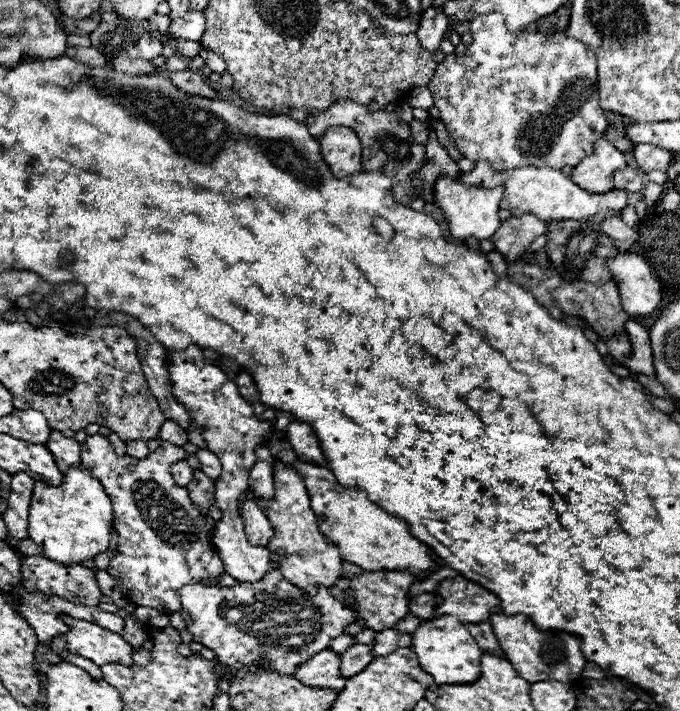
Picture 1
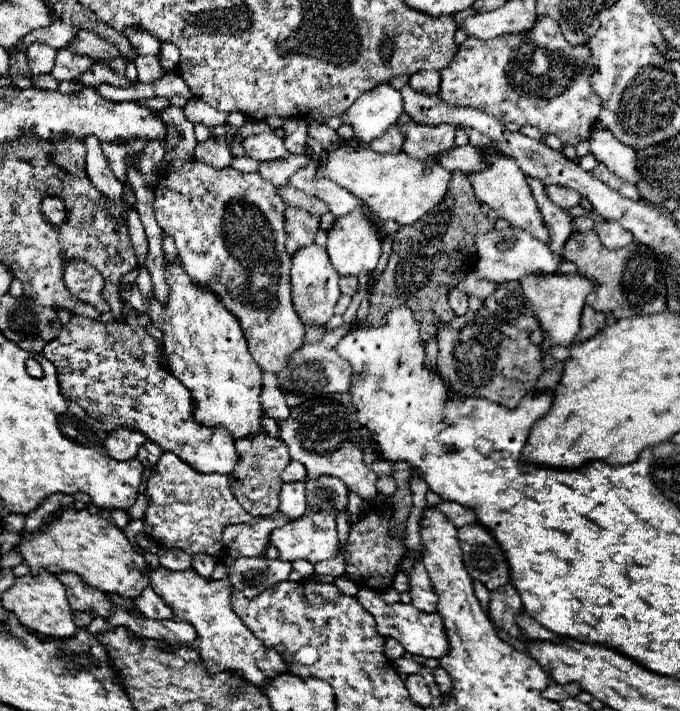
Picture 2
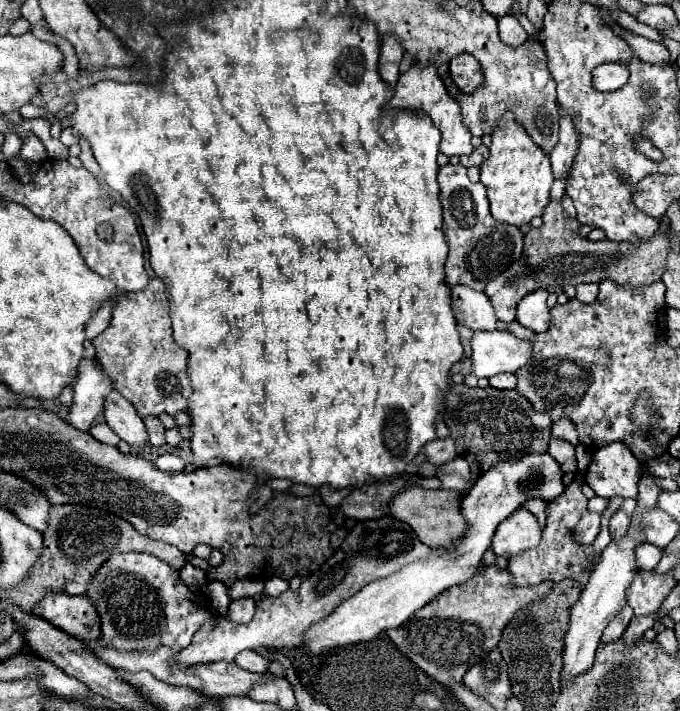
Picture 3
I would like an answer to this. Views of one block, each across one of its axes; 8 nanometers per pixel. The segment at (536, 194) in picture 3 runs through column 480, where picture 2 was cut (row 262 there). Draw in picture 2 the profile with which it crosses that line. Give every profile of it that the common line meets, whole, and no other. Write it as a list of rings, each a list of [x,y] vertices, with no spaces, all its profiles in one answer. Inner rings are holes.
[[[166,260],[166,284],[166,302],[158,302],[154,294],[150,300],[144,300],[134,282],[124,288],[122,296],[132,308],[148,314],[152,324],[162,330],[168,370],[192,392],[192,398],[196,400],[194,420],[208,424],[210,428],[224,424],[232,436],[250,436],[252,432],[258,432],[262,428],[262,370],[250,356],[240,320],[222,306],[212,290],[204,290],[194,284],[184,272],[180,260]]]

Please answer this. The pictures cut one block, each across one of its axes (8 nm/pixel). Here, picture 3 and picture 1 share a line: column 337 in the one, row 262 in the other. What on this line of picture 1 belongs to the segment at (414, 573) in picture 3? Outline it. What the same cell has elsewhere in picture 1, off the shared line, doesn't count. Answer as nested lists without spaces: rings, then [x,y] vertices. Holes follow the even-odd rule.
[[[618,254],[608,260],[608,268],[618,284],[622,308],[630,316],[650,316],[660,306],[662,286],[642,256]]]

